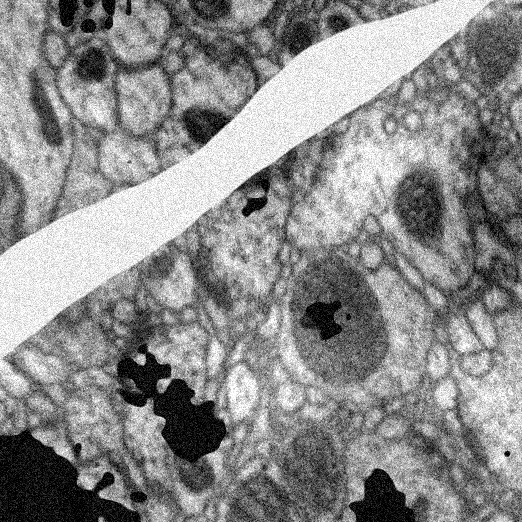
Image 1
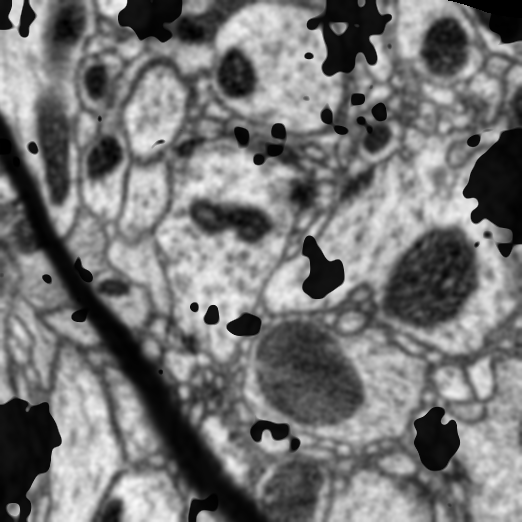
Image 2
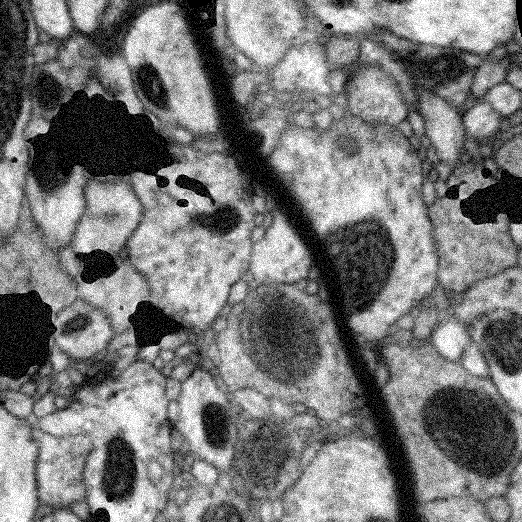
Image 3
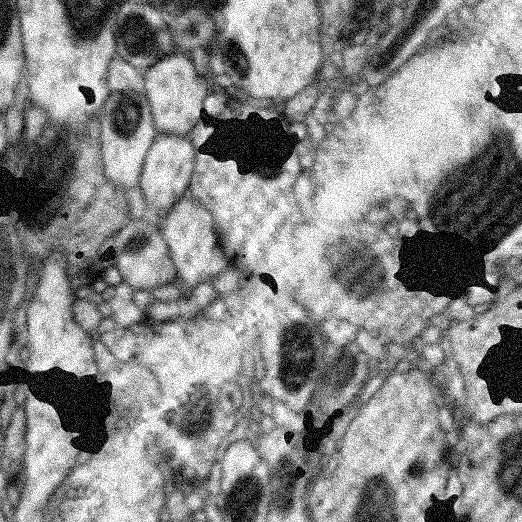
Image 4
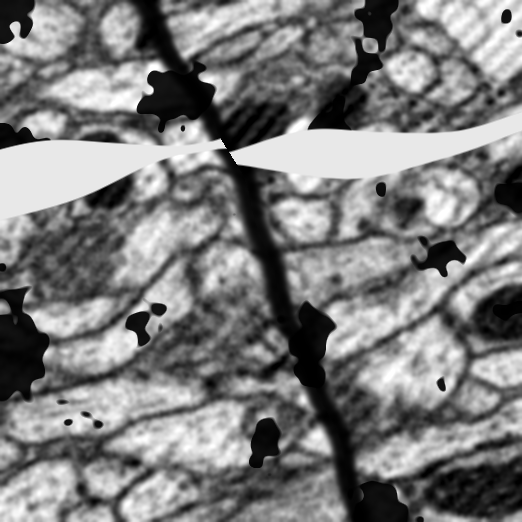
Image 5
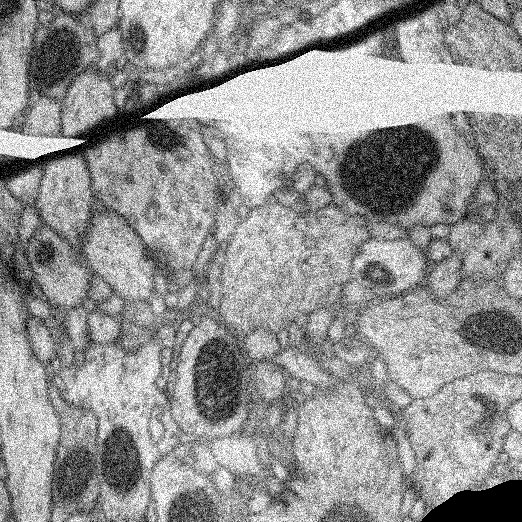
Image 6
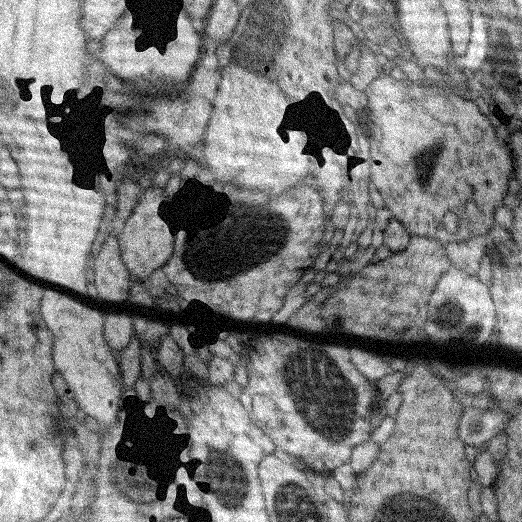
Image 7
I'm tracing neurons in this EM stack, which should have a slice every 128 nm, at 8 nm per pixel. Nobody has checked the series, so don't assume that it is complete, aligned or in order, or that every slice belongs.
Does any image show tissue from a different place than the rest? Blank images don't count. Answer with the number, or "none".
5

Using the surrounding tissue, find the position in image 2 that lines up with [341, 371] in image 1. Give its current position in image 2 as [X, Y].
[316, 415]

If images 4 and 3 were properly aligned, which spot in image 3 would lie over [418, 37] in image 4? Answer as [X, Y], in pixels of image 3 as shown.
[290, 119]

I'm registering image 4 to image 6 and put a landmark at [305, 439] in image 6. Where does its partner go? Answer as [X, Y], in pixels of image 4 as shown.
[369, 413]

